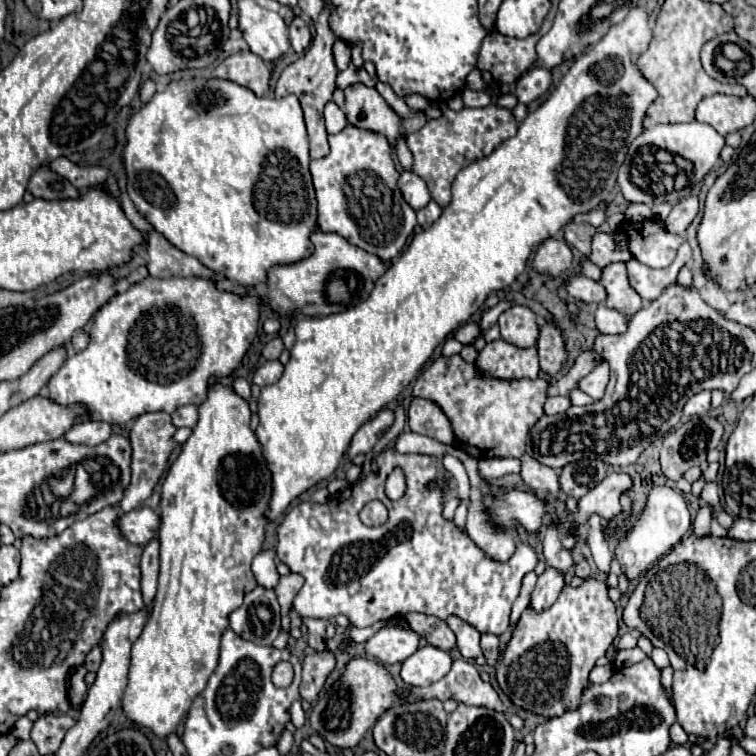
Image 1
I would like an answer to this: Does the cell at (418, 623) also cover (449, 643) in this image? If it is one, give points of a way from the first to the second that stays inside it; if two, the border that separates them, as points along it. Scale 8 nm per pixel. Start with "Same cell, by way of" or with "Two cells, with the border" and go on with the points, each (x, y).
Same cell, by way of (431, 638)

